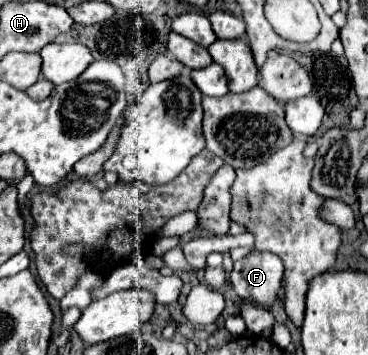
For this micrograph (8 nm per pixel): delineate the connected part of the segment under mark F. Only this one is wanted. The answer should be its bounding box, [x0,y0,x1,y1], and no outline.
[229,251,283,309]

